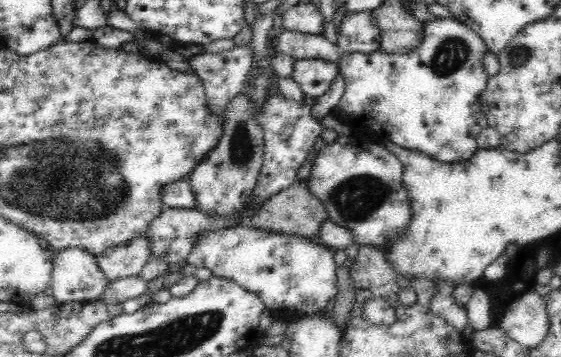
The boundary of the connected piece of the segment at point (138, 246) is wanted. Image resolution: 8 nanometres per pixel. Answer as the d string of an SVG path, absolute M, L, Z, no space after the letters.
M144 232L132 240L126 240L99 254L97 256L98 266L112 282L119 278L139 276L152 258L152 245L151 237Z

